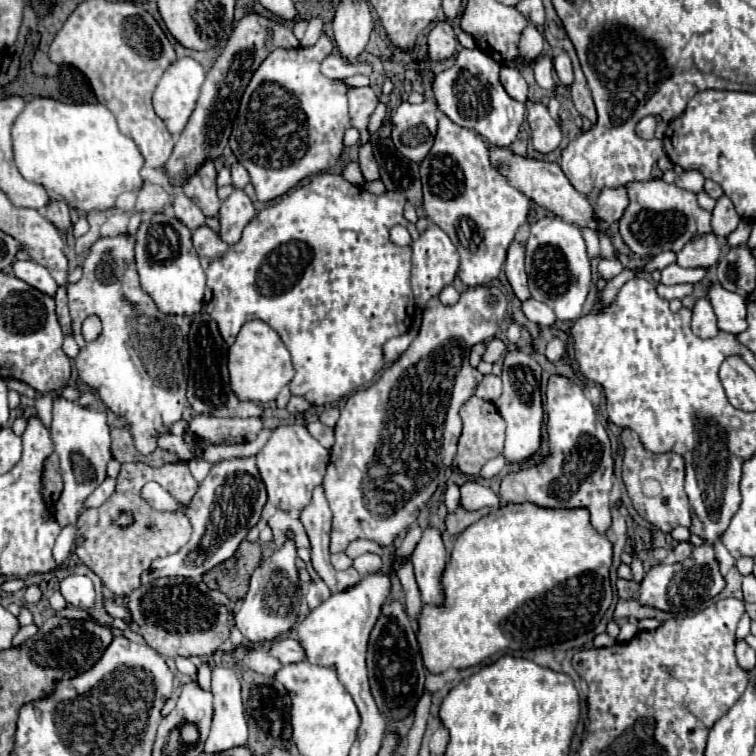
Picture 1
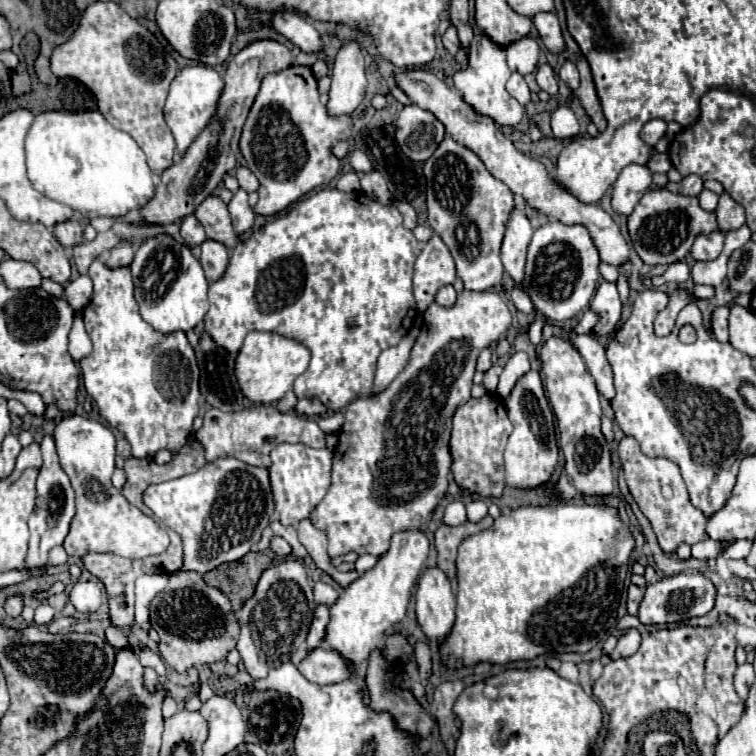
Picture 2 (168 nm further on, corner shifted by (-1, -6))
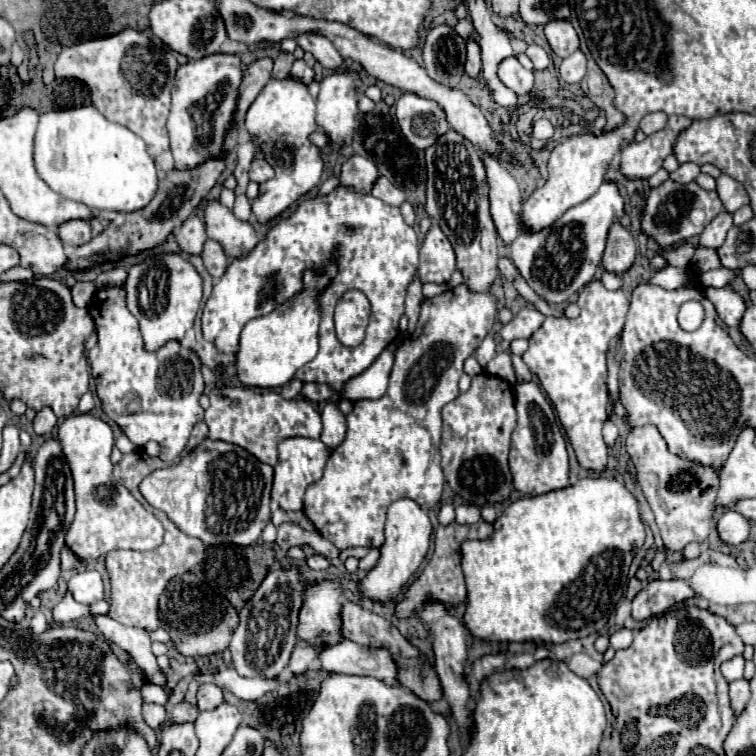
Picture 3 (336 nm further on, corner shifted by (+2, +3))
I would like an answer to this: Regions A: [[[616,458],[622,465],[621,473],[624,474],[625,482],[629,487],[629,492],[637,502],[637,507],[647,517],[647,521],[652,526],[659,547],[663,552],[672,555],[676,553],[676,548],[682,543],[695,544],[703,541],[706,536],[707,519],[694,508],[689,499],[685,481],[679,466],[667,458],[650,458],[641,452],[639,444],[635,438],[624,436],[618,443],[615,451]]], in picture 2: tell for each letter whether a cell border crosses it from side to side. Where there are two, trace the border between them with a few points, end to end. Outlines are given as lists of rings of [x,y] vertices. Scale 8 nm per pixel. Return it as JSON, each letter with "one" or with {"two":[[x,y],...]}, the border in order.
{"A":"one"}

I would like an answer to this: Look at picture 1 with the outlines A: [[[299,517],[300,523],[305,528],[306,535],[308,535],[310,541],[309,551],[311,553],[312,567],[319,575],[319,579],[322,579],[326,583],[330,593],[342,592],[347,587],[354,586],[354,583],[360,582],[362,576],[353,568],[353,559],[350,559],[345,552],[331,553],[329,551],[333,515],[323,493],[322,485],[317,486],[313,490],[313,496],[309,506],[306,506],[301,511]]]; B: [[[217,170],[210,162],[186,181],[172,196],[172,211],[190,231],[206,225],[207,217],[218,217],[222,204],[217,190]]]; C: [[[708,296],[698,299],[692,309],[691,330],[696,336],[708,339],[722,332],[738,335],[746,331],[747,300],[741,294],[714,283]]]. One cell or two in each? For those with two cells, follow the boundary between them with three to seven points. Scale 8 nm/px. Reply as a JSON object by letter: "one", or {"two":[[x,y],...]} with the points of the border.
{"A":{"two":[[331,553],[330,562],[338,570],[352,567]]},"B":{"two":[[179,190],[193,203],[206,217]]},"C":{"two":[[709,298],[716,317],[717,327],[721,332]]}}

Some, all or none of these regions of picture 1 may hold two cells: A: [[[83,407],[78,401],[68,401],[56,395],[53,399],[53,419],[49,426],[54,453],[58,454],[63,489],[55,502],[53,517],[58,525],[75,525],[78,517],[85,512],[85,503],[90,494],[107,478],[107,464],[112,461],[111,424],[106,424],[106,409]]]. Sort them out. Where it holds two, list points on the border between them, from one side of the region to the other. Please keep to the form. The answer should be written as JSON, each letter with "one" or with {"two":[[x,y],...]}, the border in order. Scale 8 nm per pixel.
{"A":"one"}

